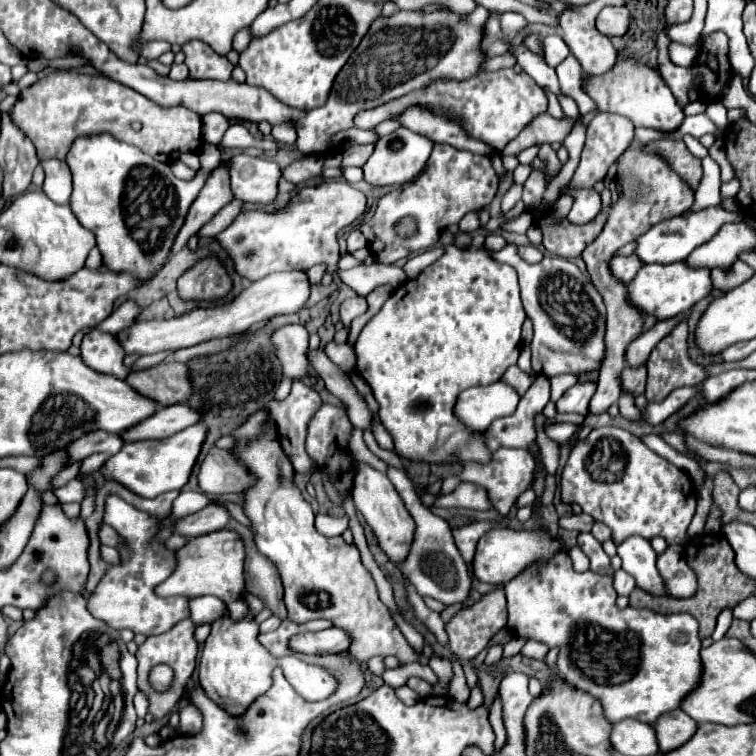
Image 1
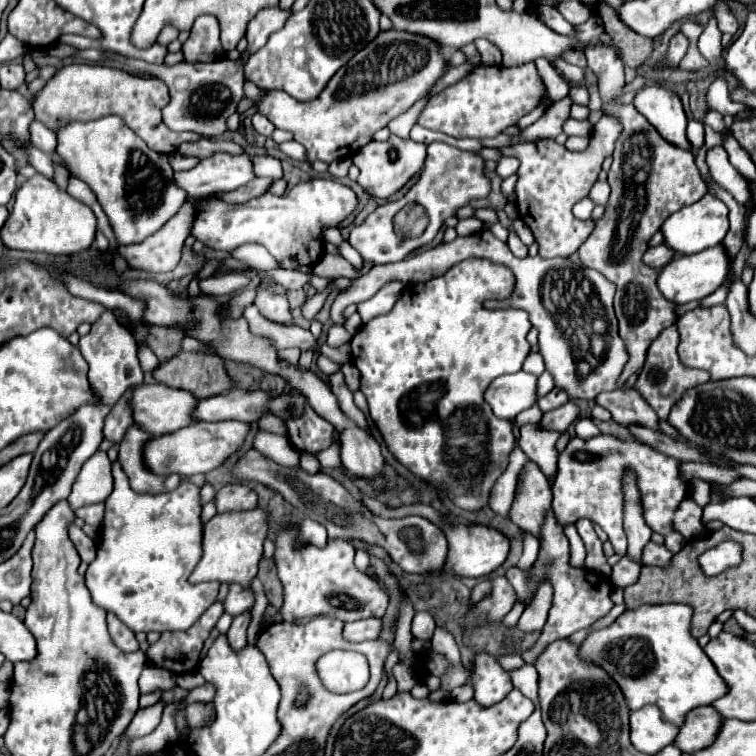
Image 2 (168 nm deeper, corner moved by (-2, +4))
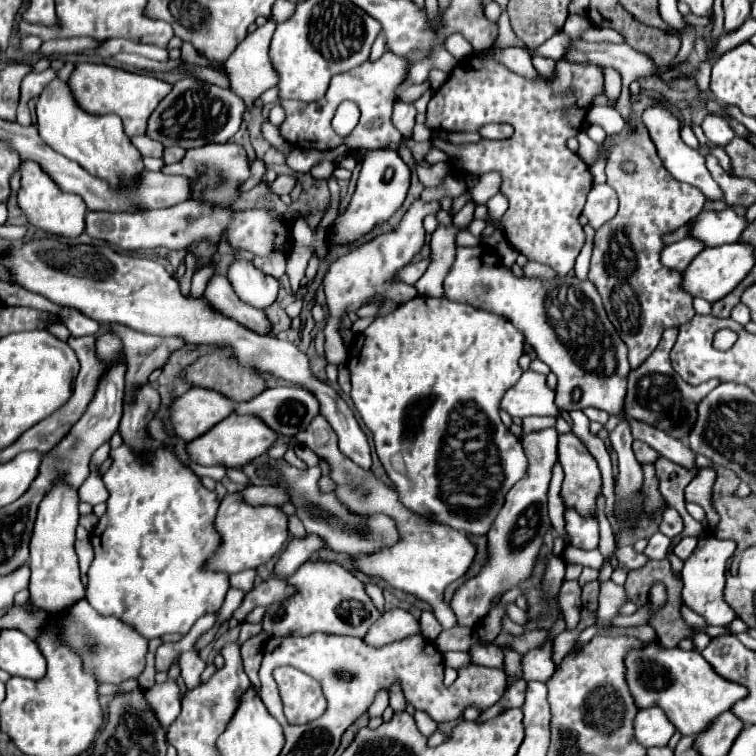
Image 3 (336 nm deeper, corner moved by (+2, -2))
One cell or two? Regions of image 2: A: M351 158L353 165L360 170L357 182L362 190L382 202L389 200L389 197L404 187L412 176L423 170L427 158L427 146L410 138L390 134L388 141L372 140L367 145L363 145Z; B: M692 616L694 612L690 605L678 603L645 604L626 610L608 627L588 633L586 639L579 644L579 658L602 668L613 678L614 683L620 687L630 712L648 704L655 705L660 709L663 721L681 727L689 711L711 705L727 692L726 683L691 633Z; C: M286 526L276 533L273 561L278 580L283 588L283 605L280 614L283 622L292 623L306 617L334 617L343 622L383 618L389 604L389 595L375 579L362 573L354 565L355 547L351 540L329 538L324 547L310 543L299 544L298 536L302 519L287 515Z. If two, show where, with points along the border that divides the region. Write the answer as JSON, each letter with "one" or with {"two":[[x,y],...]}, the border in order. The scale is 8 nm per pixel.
{"A":"one","B":"one","C":"one"}

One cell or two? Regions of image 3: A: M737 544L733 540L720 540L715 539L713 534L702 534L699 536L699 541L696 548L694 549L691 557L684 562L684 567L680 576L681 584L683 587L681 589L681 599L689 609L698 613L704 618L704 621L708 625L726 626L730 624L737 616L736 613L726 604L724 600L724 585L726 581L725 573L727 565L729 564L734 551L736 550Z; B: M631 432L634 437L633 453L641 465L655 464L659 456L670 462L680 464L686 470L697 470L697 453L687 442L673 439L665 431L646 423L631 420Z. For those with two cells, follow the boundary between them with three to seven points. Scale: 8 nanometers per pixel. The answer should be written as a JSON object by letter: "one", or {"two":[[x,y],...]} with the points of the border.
{"A":"one","B":{"two":[[635,440],[642,440],[659,455]]}}

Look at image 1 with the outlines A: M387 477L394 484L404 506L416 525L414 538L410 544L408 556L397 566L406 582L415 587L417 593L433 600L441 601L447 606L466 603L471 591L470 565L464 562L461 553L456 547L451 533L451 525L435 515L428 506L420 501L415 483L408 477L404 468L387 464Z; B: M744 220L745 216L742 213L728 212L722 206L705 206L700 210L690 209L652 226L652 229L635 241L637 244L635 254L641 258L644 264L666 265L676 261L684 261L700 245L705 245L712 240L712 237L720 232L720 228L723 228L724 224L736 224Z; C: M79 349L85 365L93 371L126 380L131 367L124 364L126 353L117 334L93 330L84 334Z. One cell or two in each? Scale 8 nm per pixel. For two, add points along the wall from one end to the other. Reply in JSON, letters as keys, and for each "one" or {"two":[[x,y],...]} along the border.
{"A":"one","B":"one","C":"one"}

